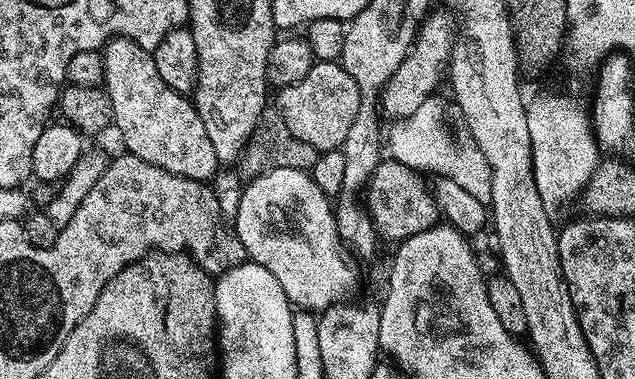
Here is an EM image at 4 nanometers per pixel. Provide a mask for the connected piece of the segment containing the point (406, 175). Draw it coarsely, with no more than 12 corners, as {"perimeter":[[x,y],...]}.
{"perimeter":[[381,159],[366,207],[381,237],[399,242],[442,213],[411,168]]}

